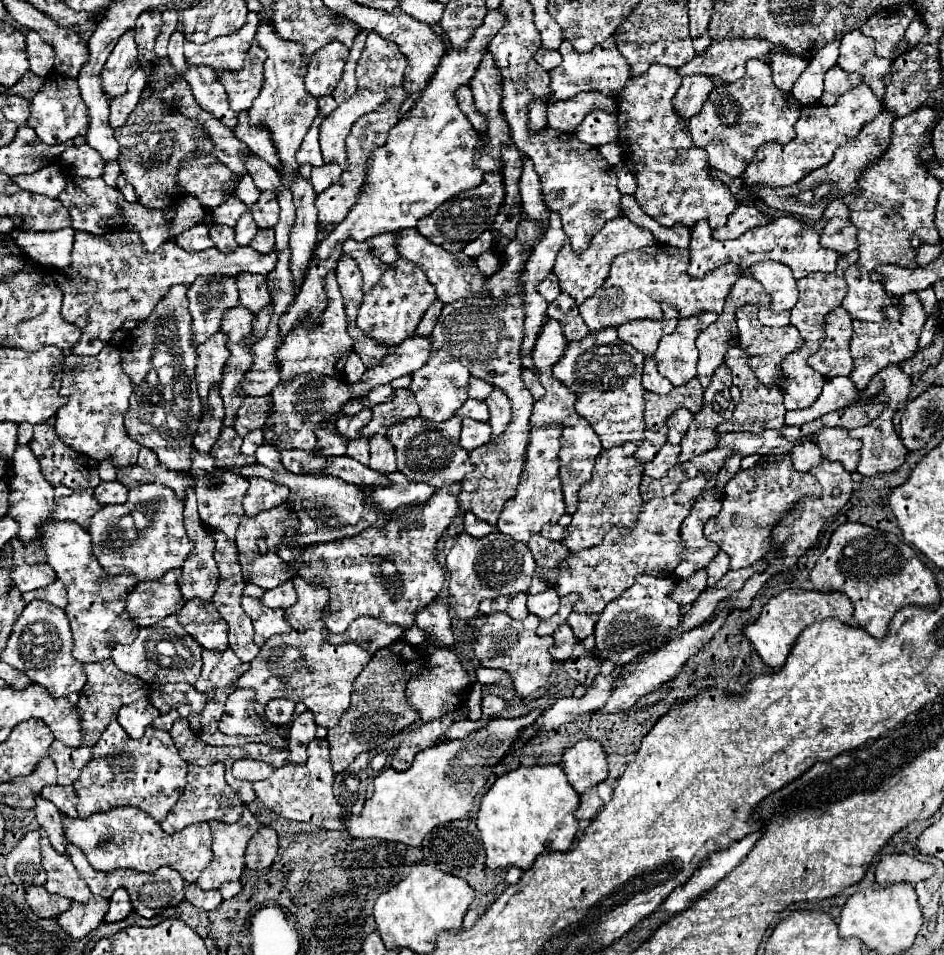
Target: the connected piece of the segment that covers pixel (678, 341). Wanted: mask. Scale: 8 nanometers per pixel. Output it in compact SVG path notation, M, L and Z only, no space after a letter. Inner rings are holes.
M701 312L689 318L679 320L675 332L671 336L661 338L659 348L655 352L655 360L659 372L675 386L687 384L691 378L697 376L697 348L695 338L701 330L717 320L715 312Z

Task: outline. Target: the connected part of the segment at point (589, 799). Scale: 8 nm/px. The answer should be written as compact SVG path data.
M591 788L591 790L587 790L587 792L581 794L581 806L575 812L575 816L577 816L577 820L593 820L595 814L601 810L601 806L603 806L603 800Z

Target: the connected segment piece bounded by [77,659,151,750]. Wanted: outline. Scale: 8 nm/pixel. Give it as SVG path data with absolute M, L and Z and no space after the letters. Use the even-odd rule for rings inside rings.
M111 659L87 663L83 666L83 672L87 676L87 684L81 692L81 700L77 706L81 708L81 726L85 728L83 748L91 750L95 746L95 742L101 738L103 730L109 726L109 722L117 720L119 708L123 704L131 704L139 698L147 698L151 694L151 690L143 680L121 672Z

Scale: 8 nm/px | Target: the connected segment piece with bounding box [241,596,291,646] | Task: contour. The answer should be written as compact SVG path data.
M243 596L241 604L253 622L257 646L263 646L275 634L287 634L291 630L291 626L285 620L285 612L281 608L271 610L271 608L263 606L263 602L259 598L249 598L249 596Z

